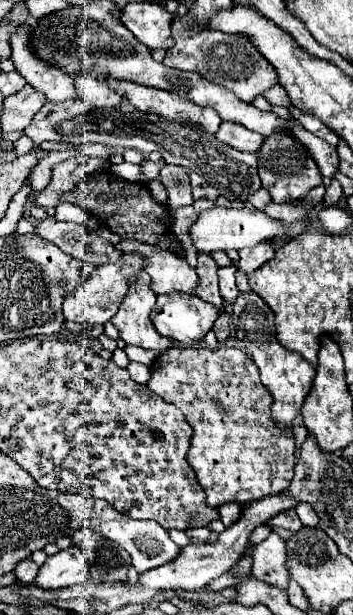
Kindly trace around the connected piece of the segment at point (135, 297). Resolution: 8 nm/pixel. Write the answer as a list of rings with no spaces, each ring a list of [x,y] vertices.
[[[139,270],[139,274],[135,274],[129,292],[121,302],[115,318],[111,318],[111,322],[119,330],[119,338],[125,340],[125,344],[165,352],[173,346],[173,340],[161,336],[149,320],[149,314],[157,298],[155,292],[149,288],[149,282],[151,278],[145,270]]]

